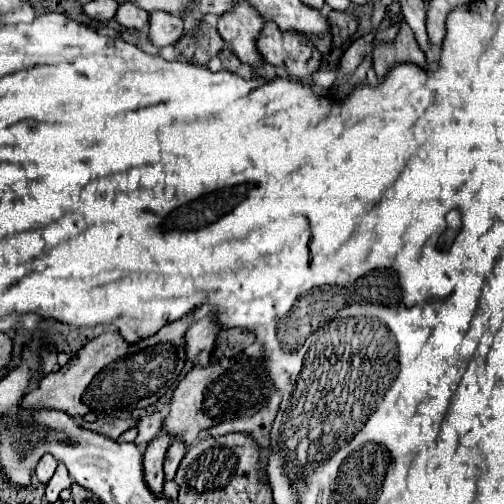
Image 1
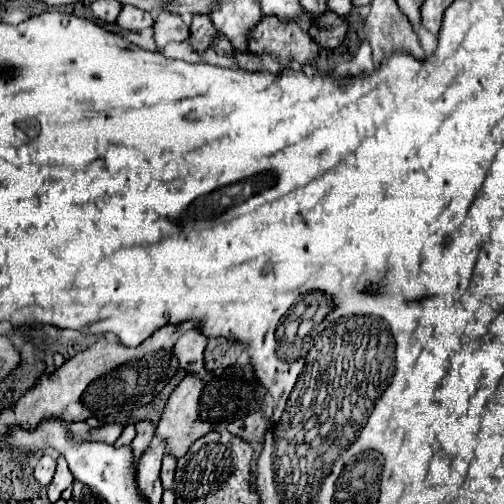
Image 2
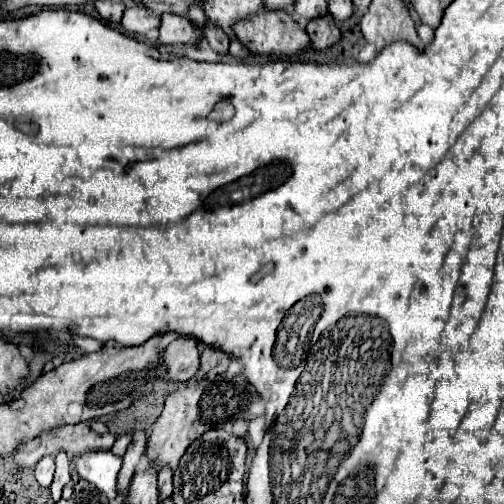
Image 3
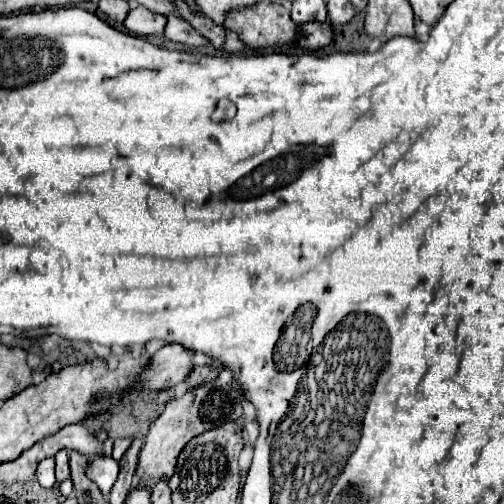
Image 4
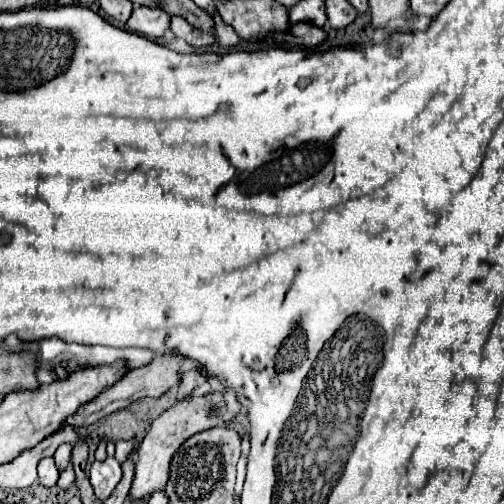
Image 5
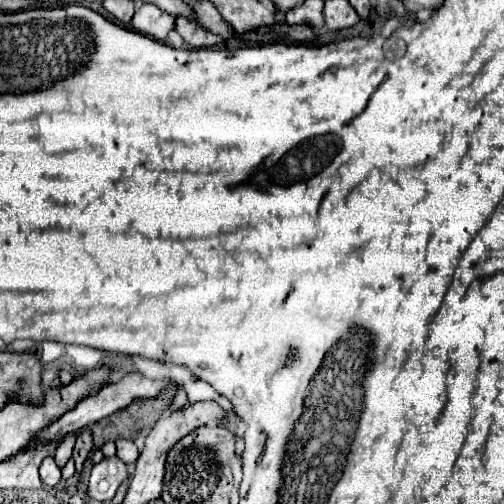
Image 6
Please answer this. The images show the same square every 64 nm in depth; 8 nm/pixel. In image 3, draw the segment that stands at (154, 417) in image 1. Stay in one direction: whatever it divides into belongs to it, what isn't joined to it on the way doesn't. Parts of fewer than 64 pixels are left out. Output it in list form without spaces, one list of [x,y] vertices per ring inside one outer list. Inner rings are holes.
[[[136,430],[136,432],[134,432],[134,438],[132,438],[132,442],[130,442],[130,446],[128,446],[126,454],[124,454],[124,466],[122,466],[122,470],[120,470],[120,490],[122,490],[122,492],[128,490],[130,478],[132,478],[132,474],[134,474],[134,470],[140,466],[140,460],[142,460],[142,456],[144,456],[146,444],[148,444],[146,440],[148,440],[146,430],[144,430],[144,432],[142,432],[142,430]]]

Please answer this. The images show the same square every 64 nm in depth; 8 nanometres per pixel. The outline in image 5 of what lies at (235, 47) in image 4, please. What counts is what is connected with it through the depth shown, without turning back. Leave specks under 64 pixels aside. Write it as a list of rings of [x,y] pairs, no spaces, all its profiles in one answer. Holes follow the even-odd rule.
[[[216,14],[214,16],[214,20],[216,20],[216,36],[218,36],[218,44],[222,46],[222,48],[234,48],[234,46],[238,46],[240,44],[240,38],[238,38],[238,34],[234,32],[234,28],[232,26],[228,26],[228,24],[224,24],[222,22],[222,18]]]

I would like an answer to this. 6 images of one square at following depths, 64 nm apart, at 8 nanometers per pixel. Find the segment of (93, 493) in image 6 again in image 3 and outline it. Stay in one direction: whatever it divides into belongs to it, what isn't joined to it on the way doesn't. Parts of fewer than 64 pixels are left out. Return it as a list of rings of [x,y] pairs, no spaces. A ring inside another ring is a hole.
[[[90,450],[72,456],[70,462],[82,480],[94,484],[108,500],[116,500],[122,456],[116,456],[112,450]]]

